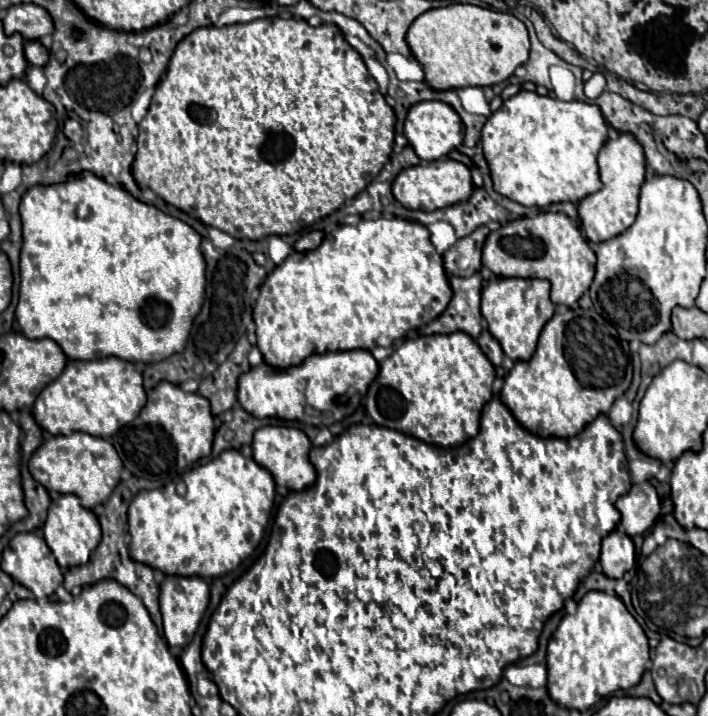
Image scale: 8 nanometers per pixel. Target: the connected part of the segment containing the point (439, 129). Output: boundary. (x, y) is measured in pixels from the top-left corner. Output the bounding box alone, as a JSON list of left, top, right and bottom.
[404,100,464,160]

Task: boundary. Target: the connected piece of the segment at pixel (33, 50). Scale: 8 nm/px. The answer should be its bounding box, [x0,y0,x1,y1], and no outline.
[24,42,48,66]

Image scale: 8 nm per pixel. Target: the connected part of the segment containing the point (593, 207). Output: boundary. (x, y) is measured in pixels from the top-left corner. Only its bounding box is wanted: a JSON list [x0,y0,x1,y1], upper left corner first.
[578,132,646,242]

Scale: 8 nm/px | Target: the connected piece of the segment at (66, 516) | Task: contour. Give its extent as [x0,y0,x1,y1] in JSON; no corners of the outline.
[42,494,100,568]

